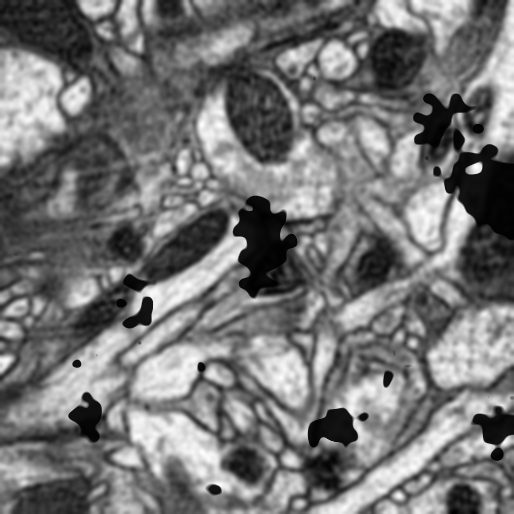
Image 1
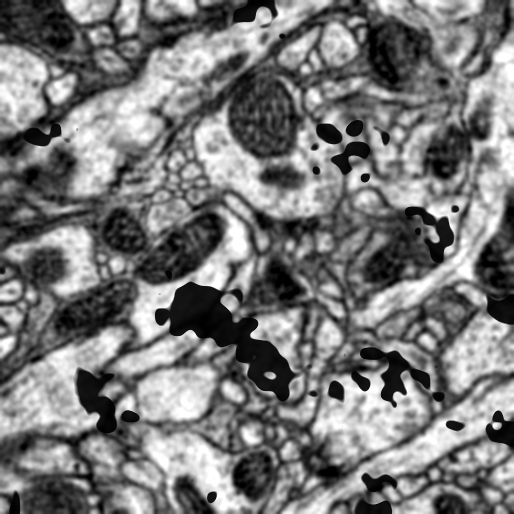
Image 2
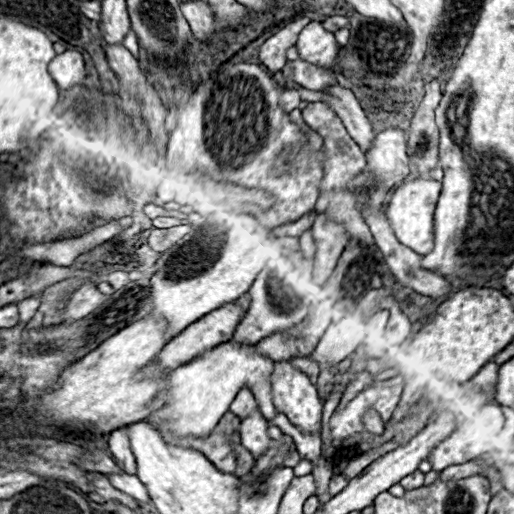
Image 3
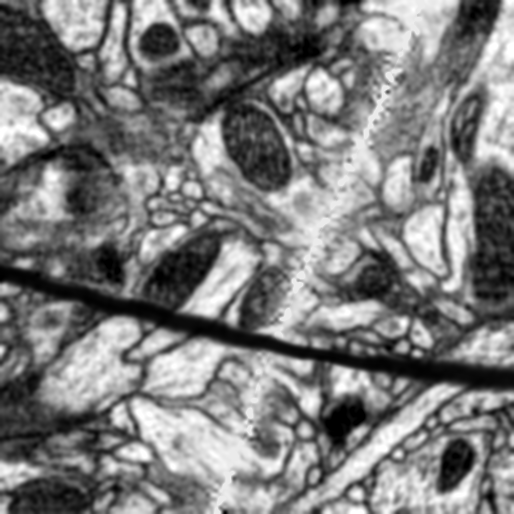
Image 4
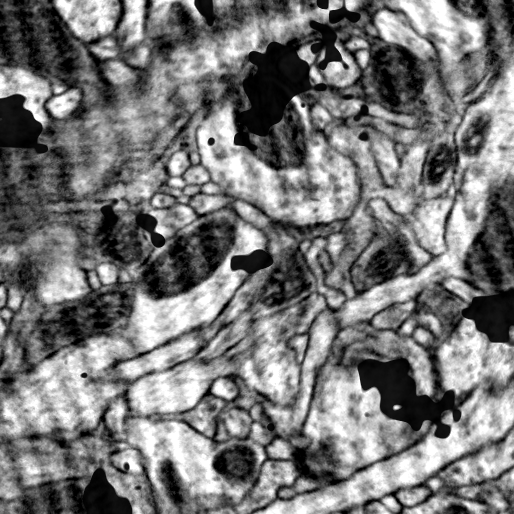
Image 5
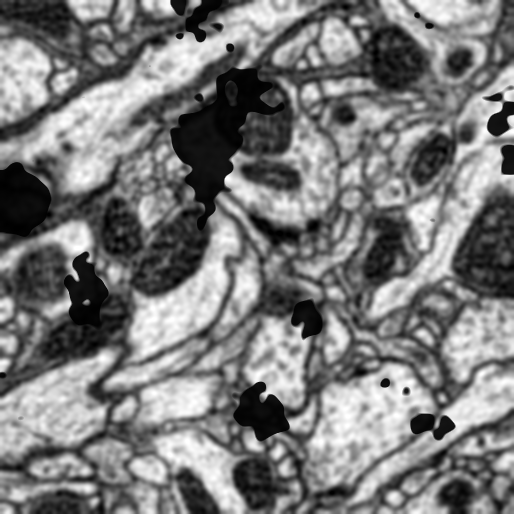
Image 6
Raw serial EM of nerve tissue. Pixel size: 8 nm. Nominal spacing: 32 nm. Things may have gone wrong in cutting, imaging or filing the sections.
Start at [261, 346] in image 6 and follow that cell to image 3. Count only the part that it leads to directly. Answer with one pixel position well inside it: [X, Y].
[293, 393]

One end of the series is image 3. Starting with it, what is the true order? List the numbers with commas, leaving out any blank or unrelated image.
3, 4, 1, 5, 2, 6

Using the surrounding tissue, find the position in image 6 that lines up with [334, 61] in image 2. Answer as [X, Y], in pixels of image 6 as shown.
[333, 59]

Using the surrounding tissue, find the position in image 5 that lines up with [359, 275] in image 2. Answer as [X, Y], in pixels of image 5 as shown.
[362, 269]

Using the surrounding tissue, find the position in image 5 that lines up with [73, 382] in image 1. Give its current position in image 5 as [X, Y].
[66, 381]

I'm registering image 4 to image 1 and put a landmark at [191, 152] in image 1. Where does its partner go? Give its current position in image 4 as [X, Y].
[183, 170]

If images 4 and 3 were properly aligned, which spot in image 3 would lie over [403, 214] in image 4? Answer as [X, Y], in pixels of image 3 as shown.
[395, 186]

